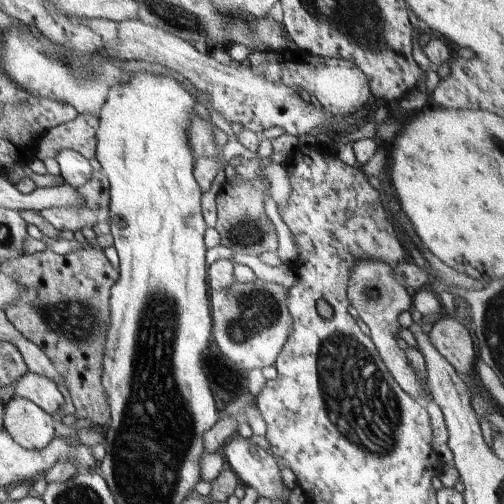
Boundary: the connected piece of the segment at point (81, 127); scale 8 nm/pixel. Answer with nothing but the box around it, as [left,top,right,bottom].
[37,112,99,159]

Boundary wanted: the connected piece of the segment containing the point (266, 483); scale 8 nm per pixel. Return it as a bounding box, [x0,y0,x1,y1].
[221,434,289,500]

